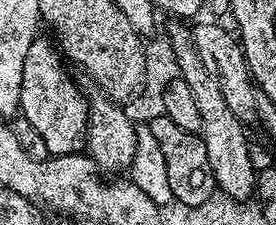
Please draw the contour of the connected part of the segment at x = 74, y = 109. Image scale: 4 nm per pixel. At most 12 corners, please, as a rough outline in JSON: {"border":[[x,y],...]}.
{"border":[[50,37],[25,56],[19,109],[48,155],[78,154],[89,102]]}

